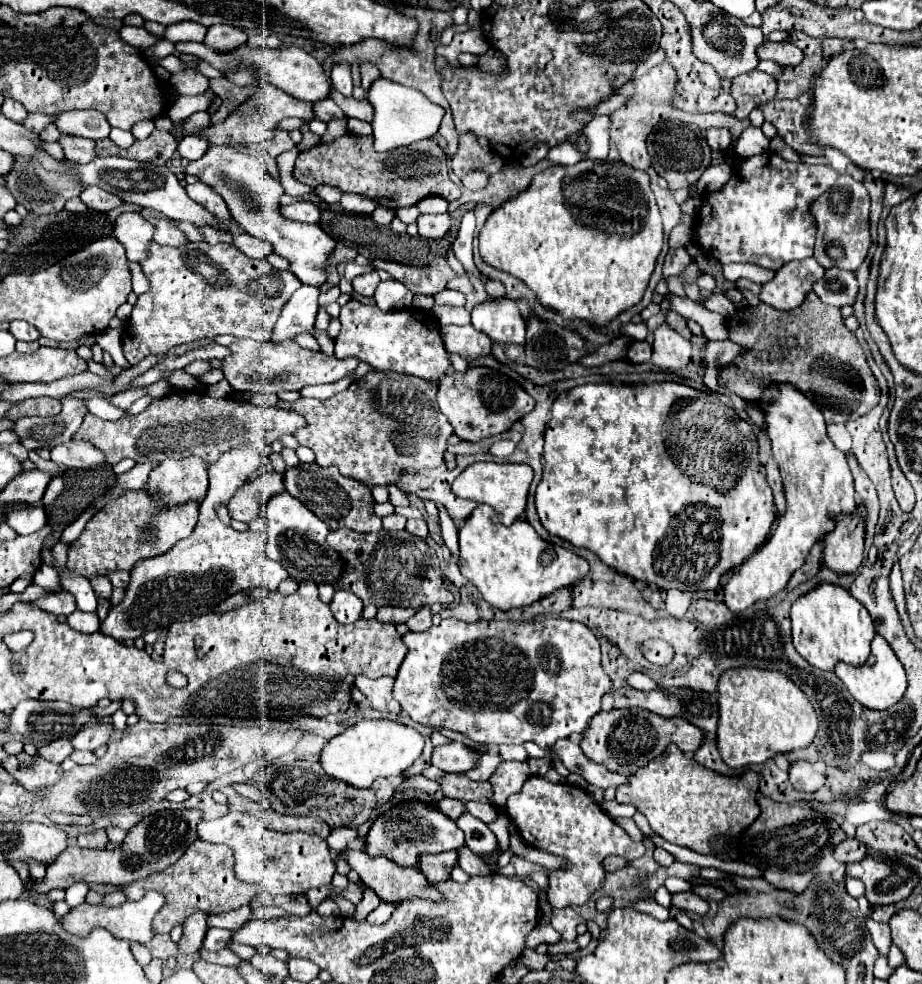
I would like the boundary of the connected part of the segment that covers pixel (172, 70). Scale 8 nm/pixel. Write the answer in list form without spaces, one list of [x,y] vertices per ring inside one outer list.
[[[168,55],[160,61],[160,65],[170,73],[170,75],[176,75],[176,73],[182,73],[186,69],[186,63],[182,59],[178,59],[176,55]]]

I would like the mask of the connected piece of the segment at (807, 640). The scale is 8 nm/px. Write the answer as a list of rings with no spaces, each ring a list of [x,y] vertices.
[[[828,581],[818,583],[806,595],[800,595],[792,603],[792,641],[796,651],[814,667],[832,671],[838,661],[850,665],[862,665],[868,659],[870,643],[876,635],[872,617],[858,599],[844,587],[832,585]]]

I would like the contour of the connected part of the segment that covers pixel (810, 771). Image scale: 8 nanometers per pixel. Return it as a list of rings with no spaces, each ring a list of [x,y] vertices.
[[[796,761],[790,767],[790,781],[800,791],[818,791],[826,783],[826,775],[816,771],[808,761]]]

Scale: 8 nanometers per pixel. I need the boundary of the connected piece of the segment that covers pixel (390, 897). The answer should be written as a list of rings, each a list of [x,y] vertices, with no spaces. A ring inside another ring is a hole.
[[[364,847],[360,849],[342,849],[340,855],[350,863],[350,867],[360,875],[360,879],[372,887],[378,897],[382,901],[404,901],[404,899],[412,899],[412,897],[422,897],[422,899],[432,899],[432,901],[438,901],[440,895],[430,889],[430,885],[426,883],[426,877],[418,871],[418,869],[408,869],[408,867],[402,867],[402,865],[396,865],[394,861],[388,861],[388,857],[368,857],[368,853],[364,853]]]

